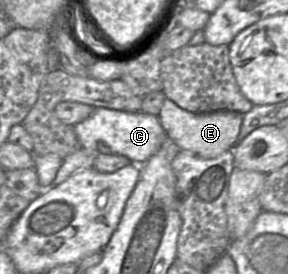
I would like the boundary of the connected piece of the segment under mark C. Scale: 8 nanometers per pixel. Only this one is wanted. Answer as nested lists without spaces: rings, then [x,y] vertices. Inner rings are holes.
[[[96,107],[88,118],[73,127],[81,147],[97,151],[98,144],[104,143],[109,146],[111,155],[126,156],[138,165],[144,164],[157,153],[167,138],[158,116],[141,111],[131,113]]]

